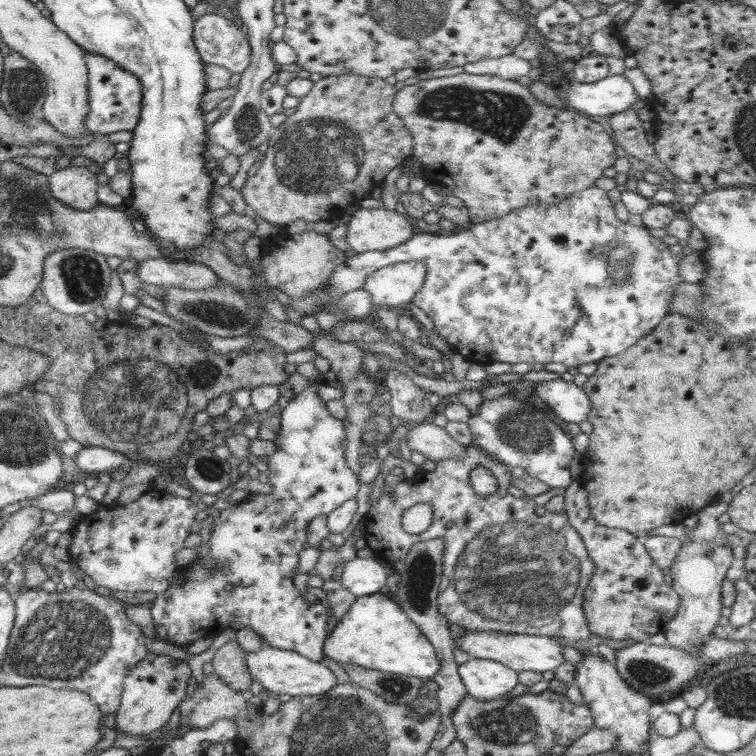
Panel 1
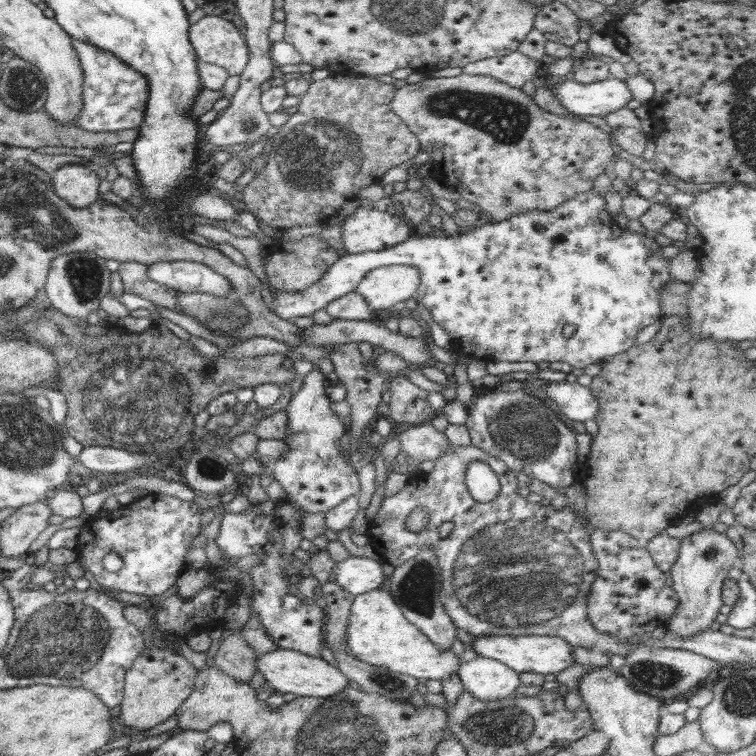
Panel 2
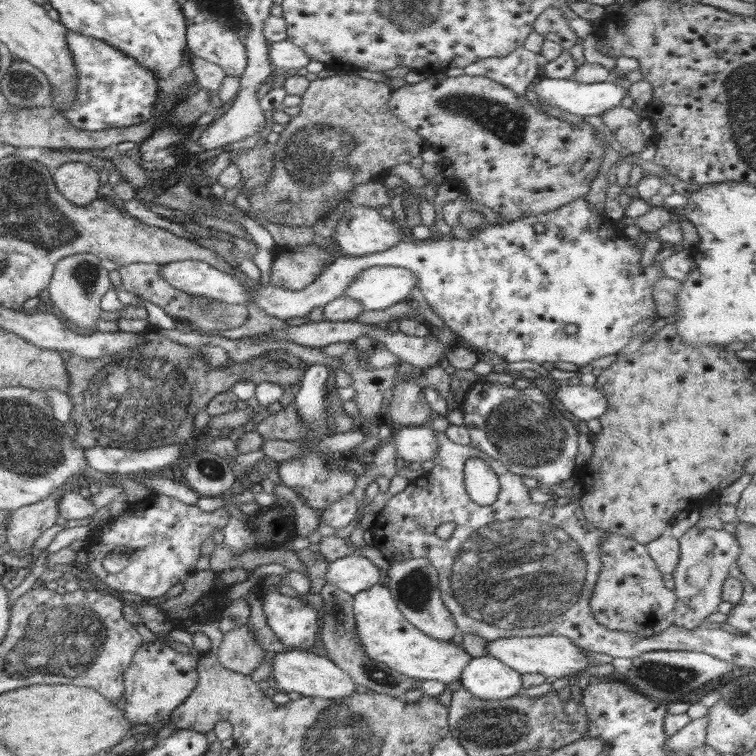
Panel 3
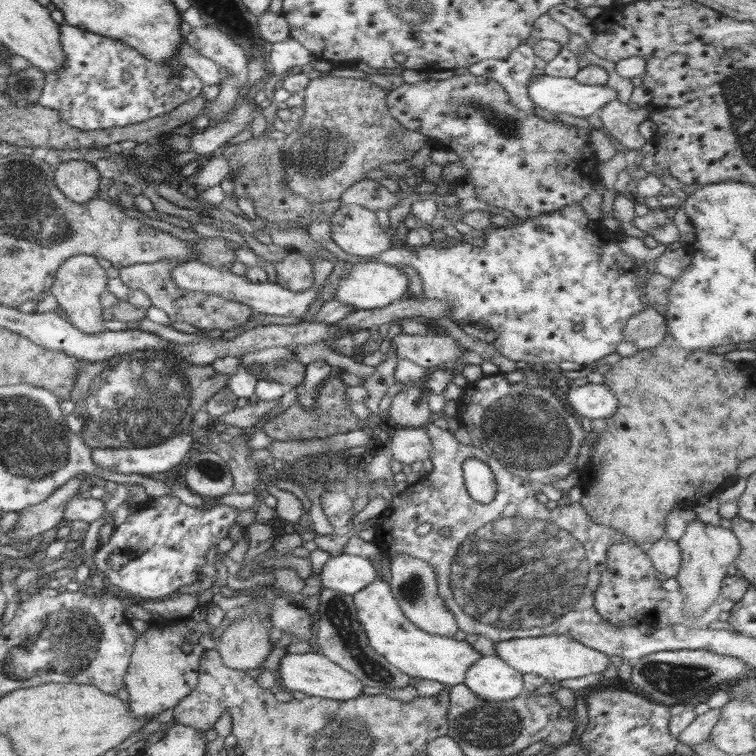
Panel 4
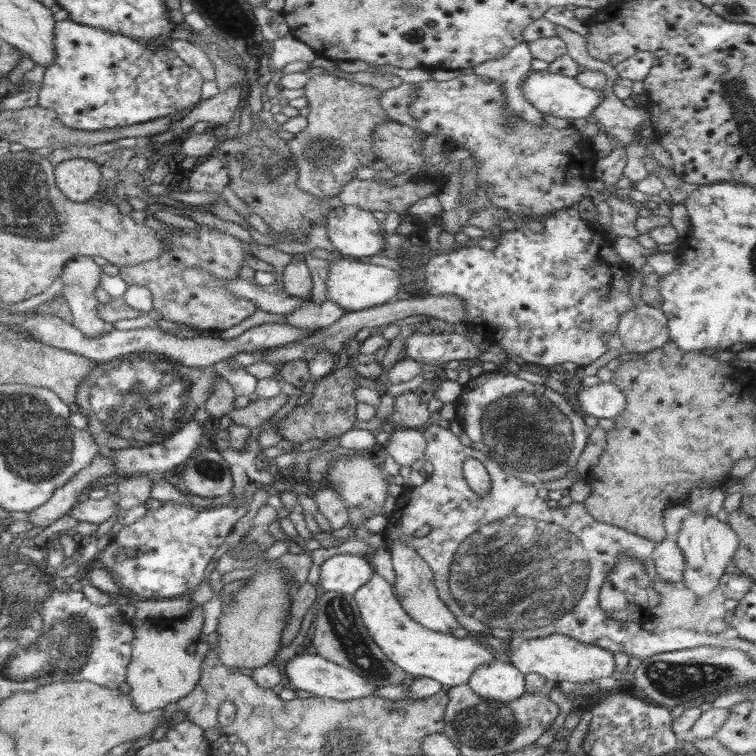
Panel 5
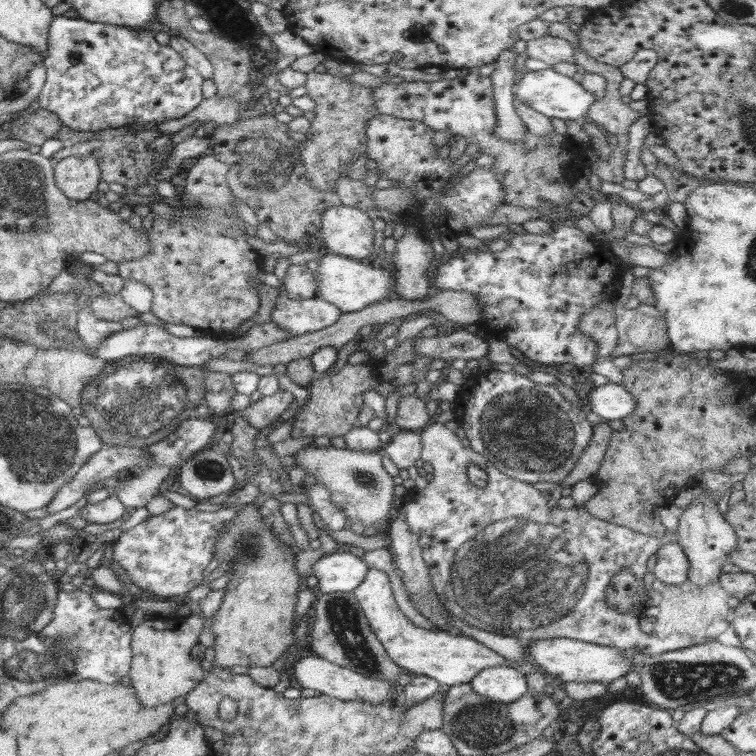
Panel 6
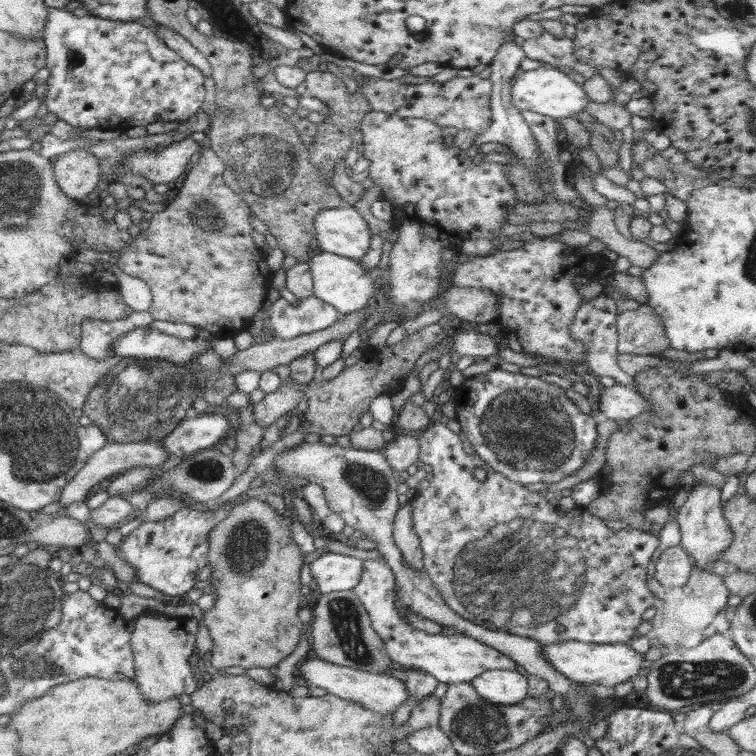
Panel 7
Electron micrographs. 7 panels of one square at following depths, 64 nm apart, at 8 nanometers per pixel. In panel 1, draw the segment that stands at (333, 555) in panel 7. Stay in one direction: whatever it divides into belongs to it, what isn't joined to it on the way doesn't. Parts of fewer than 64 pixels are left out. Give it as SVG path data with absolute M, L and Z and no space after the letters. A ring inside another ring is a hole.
M356 557L341 566L337 578L344 588L361 597L386 591L388 574L386 565L375 557Z

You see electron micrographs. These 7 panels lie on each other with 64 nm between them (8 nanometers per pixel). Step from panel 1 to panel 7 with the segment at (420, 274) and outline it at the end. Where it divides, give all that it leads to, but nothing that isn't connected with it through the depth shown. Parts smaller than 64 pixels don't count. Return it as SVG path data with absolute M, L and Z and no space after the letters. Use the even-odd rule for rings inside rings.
M322 251L314 254L308 263L314 283L314 296L332 304L340 312L340 315L361 310L370 298L380 297L380 285L377 283L377 279L382 277L382 274L377 271L364 272L358 261L343 257Z

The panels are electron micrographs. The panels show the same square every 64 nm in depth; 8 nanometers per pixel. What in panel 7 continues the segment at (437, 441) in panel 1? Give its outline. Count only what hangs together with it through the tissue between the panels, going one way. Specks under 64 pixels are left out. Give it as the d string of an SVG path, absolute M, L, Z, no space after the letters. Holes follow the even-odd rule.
M406 434L396 435L381 449L388 464L402 474L419 459L419 450L418 440Z

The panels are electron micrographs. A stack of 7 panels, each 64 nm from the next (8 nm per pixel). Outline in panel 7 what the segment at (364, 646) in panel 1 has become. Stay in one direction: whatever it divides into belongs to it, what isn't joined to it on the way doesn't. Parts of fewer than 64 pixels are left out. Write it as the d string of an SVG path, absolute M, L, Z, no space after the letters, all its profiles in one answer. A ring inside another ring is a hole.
M381 557L363 561L362 566L362 577L353 591L368 612L373 630L382 640L387 656L396 667L420 670L447 685L472 682L488 670L520 670L516 661L474 638L459 633L444 636L441 633L427 634L422 630L414 630L395 610L395 576L387 562Z

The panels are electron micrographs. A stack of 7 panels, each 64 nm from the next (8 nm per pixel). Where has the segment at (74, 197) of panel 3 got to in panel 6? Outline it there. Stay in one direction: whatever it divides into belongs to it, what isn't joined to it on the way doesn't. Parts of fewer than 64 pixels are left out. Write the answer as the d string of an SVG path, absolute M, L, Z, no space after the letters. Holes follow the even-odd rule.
M68 156L55 162L53 172L58 189L78 202L95 194L102 181L99 162L92 156Z

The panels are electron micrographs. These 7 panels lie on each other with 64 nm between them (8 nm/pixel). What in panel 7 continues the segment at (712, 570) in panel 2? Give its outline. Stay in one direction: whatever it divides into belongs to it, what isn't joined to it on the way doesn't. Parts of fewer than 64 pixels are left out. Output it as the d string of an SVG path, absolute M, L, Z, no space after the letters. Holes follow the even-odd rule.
M696 481L679 508L677 521L681 534L680 546L691 556L694 569L711 571L710 565L717 560L723 563L722 551L732 543L732 530L723 515L722 489L704 481Z

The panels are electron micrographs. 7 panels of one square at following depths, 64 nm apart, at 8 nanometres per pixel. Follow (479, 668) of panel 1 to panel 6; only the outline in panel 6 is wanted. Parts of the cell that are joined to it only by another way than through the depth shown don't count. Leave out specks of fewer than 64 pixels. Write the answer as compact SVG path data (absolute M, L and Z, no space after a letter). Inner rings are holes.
M508 666L482 670L469 684L479 695L506 704L528 692L526 673Z

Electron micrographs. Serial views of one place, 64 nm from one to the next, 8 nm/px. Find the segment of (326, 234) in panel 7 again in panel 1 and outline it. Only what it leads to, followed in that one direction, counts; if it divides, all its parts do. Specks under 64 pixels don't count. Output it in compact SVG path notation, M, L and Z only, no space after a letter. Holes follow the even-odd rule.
M361 208L348 222L346 240L349 253L383 251L404 244L416 231L415 223L400 209Z

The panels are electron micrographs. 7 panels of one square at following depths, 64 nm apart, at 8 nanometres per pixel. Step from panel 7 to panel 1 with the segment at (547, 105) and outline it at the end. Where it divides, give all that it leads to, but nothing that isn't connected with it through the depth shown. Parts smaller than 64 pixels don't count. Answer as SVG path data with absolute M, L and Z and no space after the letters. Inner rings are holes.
M622 74L606 76L592 83L572 82L566 88L565 97L566 106L590 118L624 112L640 100Z

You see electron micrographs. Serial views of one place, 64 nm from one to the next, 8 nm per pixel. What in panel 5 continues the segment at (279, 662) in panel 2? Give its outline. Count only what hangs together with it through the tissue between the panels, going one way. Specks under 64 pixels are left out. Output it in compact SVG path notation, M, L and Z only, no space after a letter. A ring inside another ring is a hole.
M316 654L296 655L281 666L284 672L285 683L295 691L310 692L319 697L333 698L339 701L354 700L376 696L378 686L369 684L362 676L348 668L339 666L326 658Z

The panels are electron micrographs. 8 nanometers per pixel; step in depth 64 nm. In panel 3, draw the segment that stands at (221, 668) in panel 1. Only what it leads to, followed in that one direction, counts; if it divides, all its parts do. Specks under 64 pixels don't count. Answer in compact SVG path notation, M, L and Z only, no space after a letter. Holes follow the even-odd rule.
M244 625L224 634L218 661L225 668L248 676L261 664L266 653L254 632Z

